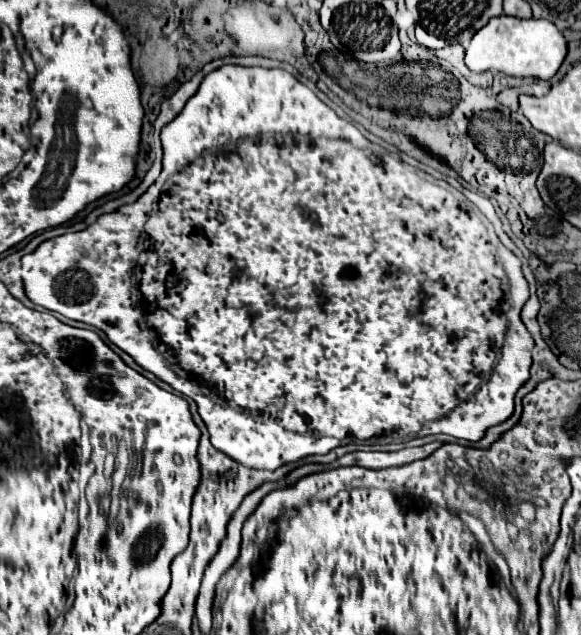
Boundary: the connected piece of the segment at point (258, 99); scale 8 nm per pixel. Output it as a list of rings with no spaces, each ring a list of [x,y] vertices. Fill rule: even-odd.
[[[223,65],[211,71],[201,81],[199,91],[187,101],[183,111],[161,131],[163,171],[157,181],[133,205],[125,205],[115,213],[101,215],[85,231],[67,233],[49,239],[41,243],[33,253],[25,255],[21,261],[25,295],[35,305],[55,311],[67,319],[83,321],[101,329],[111,343],[115,343],[125,353],[129,353],[143,369],[155,373],[159,379],[169,383],[175,391],[183,393],[185,397],[195,399],[199,407],[199,415],[209,429],[213,447],[245,467],[277,469],[285,463],[299,461],[307,455],[329,453],[335,447],[349,445],[349,443],[365,443],[373,437],[377,437],[379,445],[409,441],[413,437],[423,437],[431,433],[447,433],[467,441],[483,439],[489,427],[499,425],[513,415],[515,393],[529,379],[533,339],[519,317],[521,307],[529,297],[529,283],[523,275],[513,275],[513,277],[507,275],[509,267],[521,267],[521,263],[507,247],[503,247],[497,235],[487,233],[487,227],[483,225],[477,207],[449,183],[439,181],[429,173],[407,165],[405,161],[399,159],[399,155],[375,143],[373,147],[367,145],[353,147],[349,141],[331,141],[343,137],[343,131],[347,133],[349,125],[353,123],[341,119],[309,87],[299,83],[291,73],[283,69]],[[133,267],[137,279],[135,291],[139,291],[139,305],[135,303],[137,309],[133,307],[131,301]],[[249,307],[259,309],[257,316],[251,313]],[[265,383],[273,387],[263,389]]]

